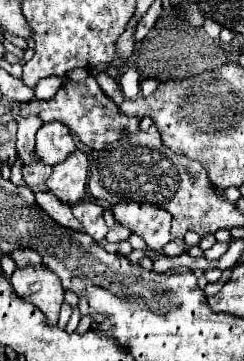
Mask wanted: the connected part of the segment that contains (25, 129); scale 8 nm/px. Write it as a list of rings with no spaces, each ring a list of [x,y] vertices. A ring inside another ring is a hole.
[[[34,115],[18,117],[18,155],[24,165],[36,163],[38,157],[34,155],[34,135],[42,127],[42,121]]]

